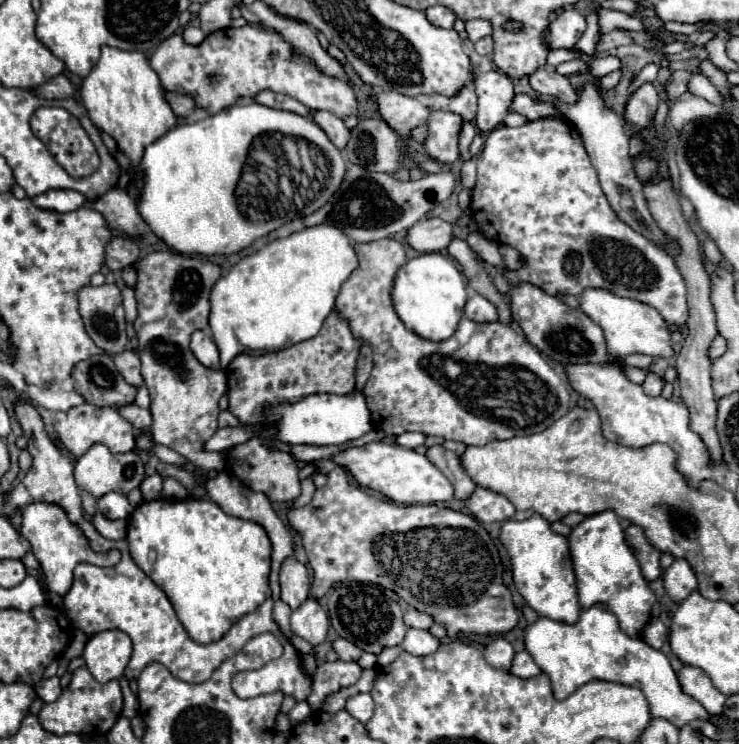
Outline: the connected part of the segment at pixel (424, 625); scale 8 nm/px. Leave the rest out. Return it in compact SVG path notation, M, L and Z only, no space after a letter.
M411 607L405 613L405 623L407 623L407 627L415 627L415 629L429 629L433 625L433 617Z

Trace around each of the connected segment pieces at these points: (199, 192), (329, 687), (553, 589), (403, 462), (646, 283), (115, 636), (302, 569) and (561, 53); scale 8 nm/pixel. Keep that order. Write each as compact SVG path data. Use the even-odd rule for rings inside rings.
M259 103L233 105L197 123L173 127L167 135L151 143L143 153L143 159L135 163L143 173L141 195L135 201L143 221L159 239L183 255L239 253L255 239L265 237L287 223L289 217L251 223L239 213L235 201L235 185L241 177L241 163L245 163L245 143L249 143L249 135L267 131L283 135L325 135L311 117L271 109Z
M335 661L335 663L321 663L313 675L313 693L309 695L307 703L313 711L319 711L325 699L337 693L343 687L355 685L361 677L361 667L357 663Z
M533 515L525 521L509 519L501 525L499 541L509 553L513 583L521 597L537 611L537 615L563 621L563 623L577 623L581 605L577 601L577 587L575 587L575 573L569 553L567 537L555 533L551 523L539 515Z
M373 441L363 447L351 447L339 455L335 455L333 461L337 465L347 467L361 487L369 487L373 491L379 491L381 495L389 497L395 503L429 505L429 503L453 499L451 481L425 455L421 455L413 449L399 447L393 441L389 441L389 443L387 441Z
M551 117L527 121L521 127L501 125L493 129L477 157L477 183L473 187L471 209L473 219L485 237L511 245L525 257L523 269L505 273L509 283L527 281L549 295L579 295L587 287L609 289L615 295L655 307L669 325L683 327L687 323L689 309L685 301L685 283L673 257L617 217L603 195L597 171L571 121Z
M123 631L97 633L87 641L83 659L99 683L119 679L131 659L131 639Z
M293 555L281 563L279 583L281 583L281 599L291 609L297 609L309 597L311 581L307 575L307 567Z
M551 49L549 51L549 55L547 55L547 67L557 67L559 63L563 63L563 61L571 61L571 59L575 59L577 57L577 53L575 51L571 51L571 49Z

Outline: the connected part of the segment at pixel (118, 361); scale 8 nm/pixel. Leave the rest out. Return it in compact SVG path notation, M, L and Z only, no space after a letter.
M127 349L119 355L113 355L113 361L115 361L115 367L117 371L125 377L127 383L131 385L143 385L143 377L141 377L141 363L139 363L139 357L135 351Z

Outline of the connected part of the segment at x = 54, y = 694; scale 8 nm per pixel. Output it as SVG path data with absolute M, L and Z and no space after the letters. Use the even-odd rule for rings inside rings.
M49 677L49 679L41 679L39 683L33 685L37 697L43 703L53 703L59 695L61 695L61 685L59 685L59 677Z

